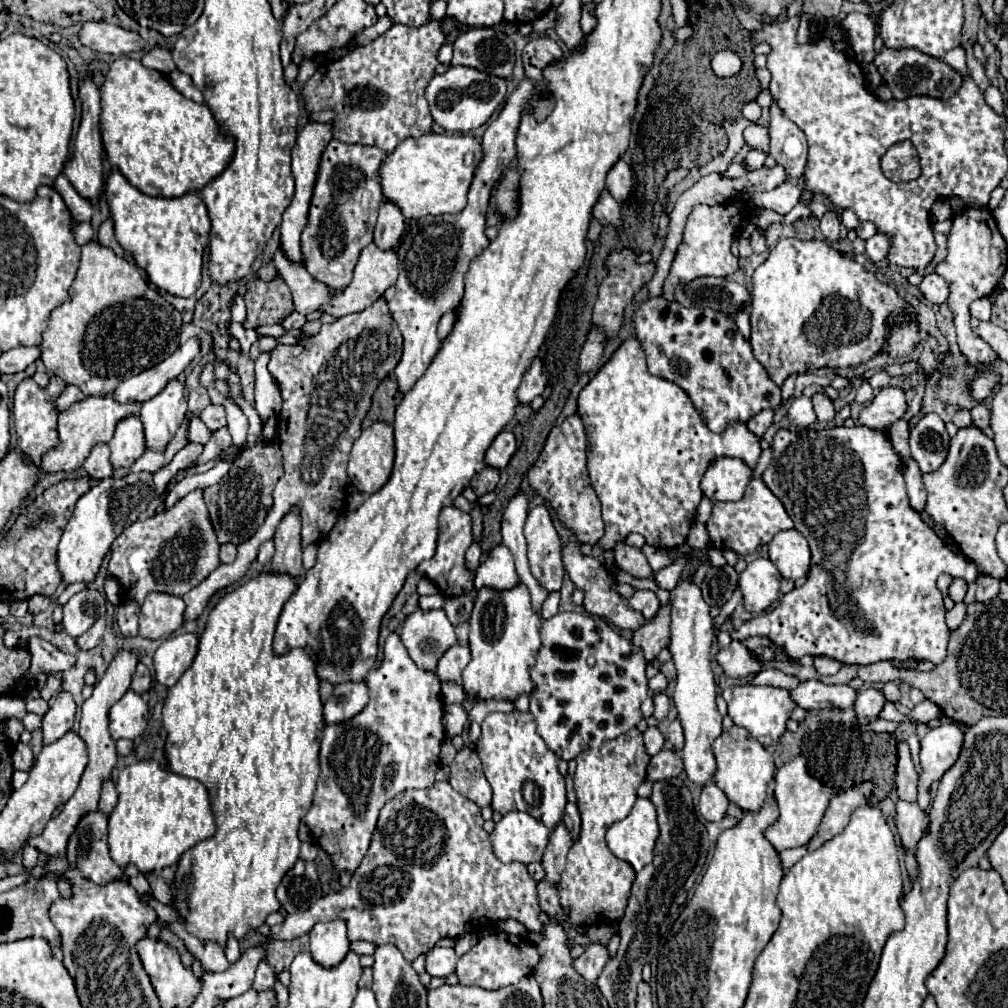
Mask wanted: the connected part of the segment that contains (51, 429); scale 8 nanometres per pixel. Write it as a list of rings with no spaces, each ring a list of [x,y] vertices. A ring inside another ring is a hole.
[[[51,376],[47,388],[37,386],[37,382],[33,378],[25,378],[17,386],[17,390],[15,390],[13,418],[15,418],[15,432],[19,436],[19,448],[21,448],[21,452],[29,460],[33,460],[35,466],[39,466],[41,458],[49,450],[57,448],[57,444],[59,444],[59,434],[57,434],[57,416],[59,416],[59,410],[55,408],[55,400],[61,396],[61,392],[65,388],[67,388],[67,384],[61,378]]]

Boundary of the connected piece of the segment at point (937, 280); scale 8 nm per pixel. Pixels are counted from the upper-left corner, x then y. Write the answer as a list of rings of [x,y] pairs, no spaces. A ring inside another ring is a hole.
[[[925,274],[919,284],[919,292],[927,302],[943,304],[947,300],[947,282],[939,274]]]

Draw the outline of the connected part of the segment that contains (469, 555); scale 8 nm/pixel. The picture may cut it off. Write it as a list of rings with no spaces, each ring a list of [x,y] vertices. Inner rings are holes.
[[[473,542],[467,549],[465,554],[466,566],[469,570],[475,572],[479,566],[479,560],[482,554],[482,550],[477,542]]]

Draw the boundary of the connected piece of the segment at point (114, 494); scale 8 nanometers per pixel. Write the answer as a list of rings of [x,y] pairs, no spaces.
[[[149,472],[129,474],[123,478],[123,482],[117,482],[115,478],[103,478],[85,496],[81,496],[57,550],[57,568],[63,584],[69,586],[73,582],[93,582],[107,550],[111,548],[111,542],[127,526],[139,520],[153,498],[155,486],[153,474]]]

